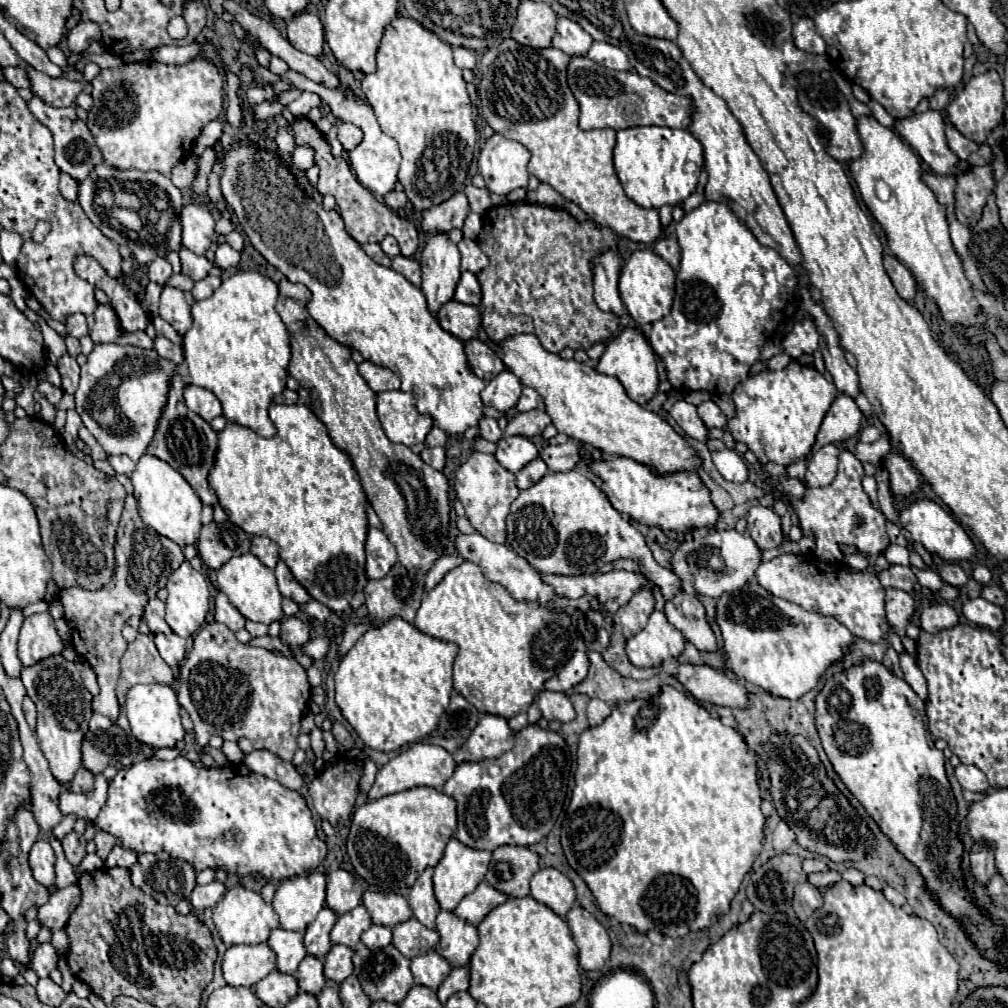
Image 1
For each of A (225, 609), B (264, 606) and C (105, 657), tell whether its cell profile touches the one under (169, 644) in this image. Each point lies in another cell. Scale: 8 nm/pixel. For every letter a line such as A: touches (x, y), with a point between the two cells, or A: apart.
A: apart
B: apart
C: apart

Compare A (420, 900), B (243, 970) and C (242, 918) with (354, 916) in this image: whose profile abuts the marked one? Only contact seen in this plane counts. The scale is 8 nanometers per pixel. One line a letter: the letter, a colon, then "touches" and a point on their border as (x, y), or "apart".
A: apart
B: apart
C: apart

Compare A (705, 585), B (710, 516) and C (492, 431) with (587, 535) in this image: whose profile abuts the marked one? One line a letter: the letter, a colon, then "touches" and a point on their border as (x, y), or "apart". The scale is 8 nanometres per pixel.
A: touches (675, 574)
B: touches (607, 498)
C: apart

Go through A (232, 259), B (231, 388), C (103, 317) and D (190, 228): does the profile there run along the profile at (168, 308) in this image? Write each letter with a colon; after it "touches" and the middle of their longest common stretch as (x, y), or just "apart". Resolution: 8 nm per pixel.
A: apart
B: touches (191, 319)
C: apart
D: apart

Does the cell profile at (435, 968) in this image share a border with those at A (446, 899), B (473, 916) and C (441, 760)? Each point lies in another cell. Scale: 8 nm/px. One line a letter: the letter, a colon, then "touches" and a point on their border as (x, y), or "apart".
A: apart
B: apart
C: apart

